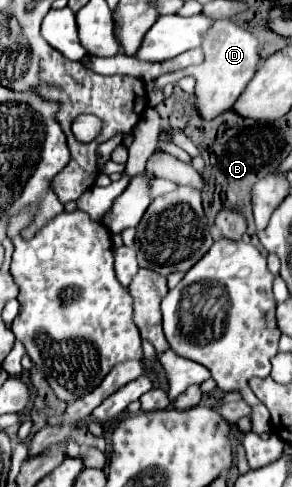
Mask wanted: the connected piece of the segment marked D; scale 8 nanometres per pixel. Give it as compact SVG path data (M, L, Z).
M231 18L217 20L205 36L205 44L203 44L205 62L199 66L187 68L187 70L162 75L156 80L146 83L146 91L150 93L156 89L164 88L169 83L175 84L184 76L195 76L195 80L197 80L197 86L195 86L197 110L201 112L201 116L205 116L205 120L211 120L211 118L223 114L225 110L229 110L235 104L235 100L239 98L239 94L245 90L249 80L255 76L257 64L259 64L257 46L259 46L259 40L247 28L239 26Z

